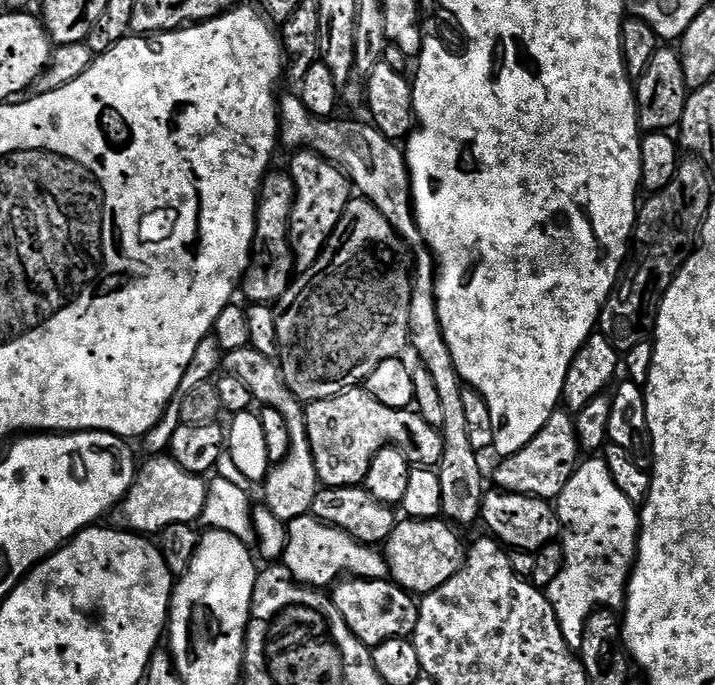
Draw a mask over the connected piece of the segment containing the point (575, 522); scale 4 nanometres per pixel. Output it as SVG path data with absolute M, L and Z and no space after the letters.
M604 458L585 459L570 478L570 482L566 482L562 494L556 497L554 507L562 529L564 565L558 578L550 582L546 595L562 626L562 638L566 638L572 649L579 650L586 622L592 617L592 613L597 610L623 609L628 599L628 582L632 578L640 547L640 513L637 505L626 498L615 485Z

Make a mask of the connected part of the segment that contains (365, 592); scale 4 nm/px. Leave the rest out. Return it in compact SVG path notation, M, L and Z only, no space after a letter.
M345 579L331 589L330 595L338 614L350 626L350 630L369 646L375 646L391 640L406 640L416 631L420 609L417 601L404 589L393 584L391 579L358 580Z

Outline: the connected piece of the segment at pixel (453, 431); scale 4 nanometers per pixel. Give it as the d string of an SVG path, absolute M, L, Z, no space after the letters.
M426 248L420 251L420 258L418 256L413 259L414 279L411 292L409 345L418 354L421 365L432 375L443 405L444 424L441 427L441 436L444 450L443 457L436 468L442 487L441 515L451 523L461 526L460 524L479 521L486 485L484 485L480 466L481 457L467 437L466 410L463 409L462 401L464 384L457 374L437 316L435 259Z

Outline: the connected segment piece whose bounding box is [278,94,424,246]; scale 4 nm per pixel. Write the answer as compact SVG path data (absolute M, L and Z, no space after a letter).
M281 95L279 143L291 150L317 152L340 168L348 177L353 189L363 199L369 200L387 220L396 227L409 245L424 244L424 235L416 225L416 213L412 209L412 177L408 175L408 157L405 149L386 134L376 129L375 124L360 120L340 120L313 116L300 100L299 95Z

